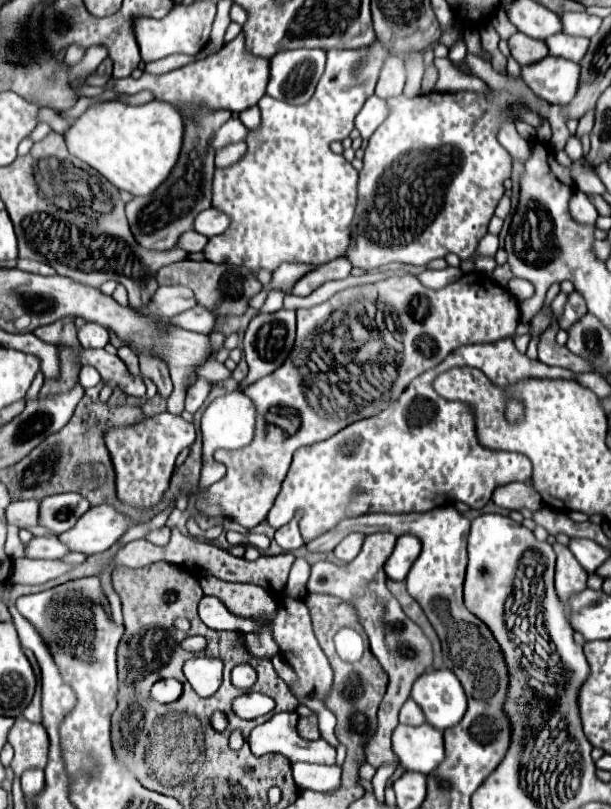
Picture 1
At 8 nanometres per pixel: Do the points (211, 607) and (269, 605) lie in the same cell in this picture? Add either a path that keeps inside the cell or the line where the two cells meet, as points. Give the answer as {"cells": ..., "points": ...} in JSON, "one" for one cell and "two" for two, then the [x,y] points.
{"cells":"two","points":[[204,595],[218,597],[225,604],[225,607],[227,607],[227,609],[231,613],[233,613],[233,615],[249,619],[256,619],[259,621]]}

